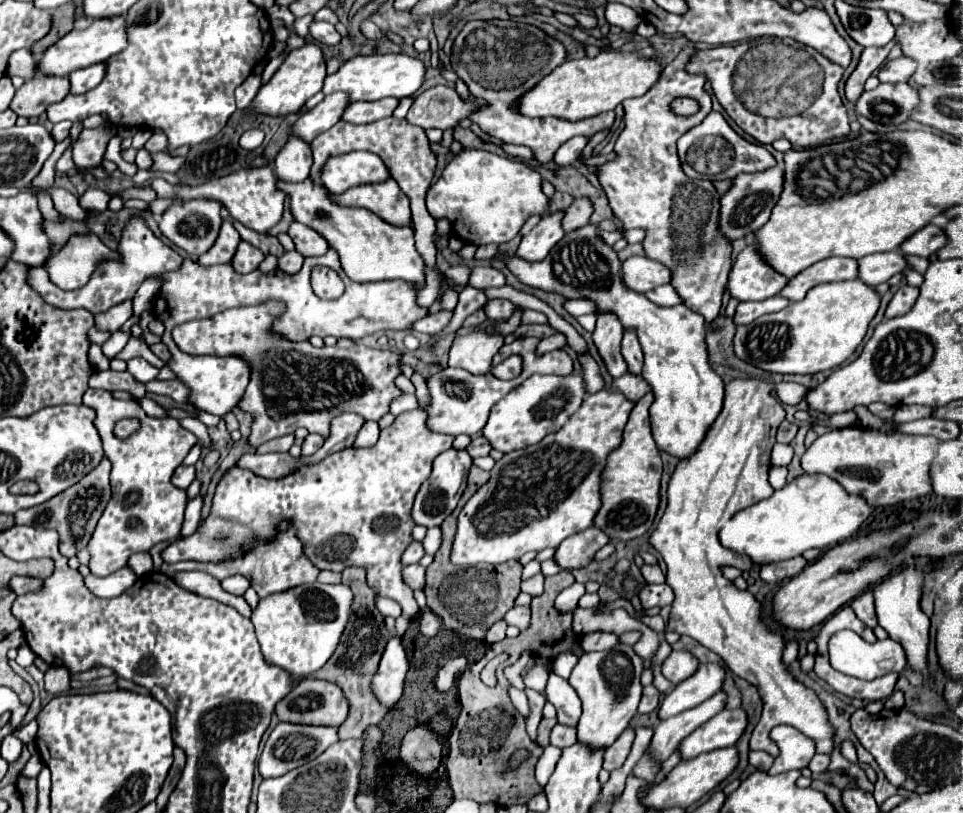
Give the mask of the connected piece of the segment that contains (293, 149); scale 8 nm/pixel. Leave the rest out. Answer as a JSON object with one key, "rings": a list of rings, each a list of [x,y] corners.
{"rings":[[[293,136],[287,140],[287,144],[275,156],[273,168],[275,168],[275,176],[279,180],[303,182],[305,178],[309,178],[311,164],[313,164],[311,146],[307,142],[303,142],[303,138]]]}

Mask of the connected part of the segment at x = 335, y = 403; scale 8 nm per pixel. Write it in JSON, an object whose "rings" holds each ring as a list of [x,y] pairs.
{"rings":[[[274,300],[259,306],[223,310],[213,318],[193,320],[177,326],[173,330],[173,340],[181,352],[197,354],[197,356],[235,354],[237,358],[245,358],[245,362],[251,366],[251,382],[237,404],[241,410],[253,416],[253,434],[249,436],[251,446],[259,446],[271,438],[285,436],[287,430],[295,430],[301,426],[307,428],[309,432],[317,432],[327,438],[329,422],[345,412],[355,412],[365,420],[379,422],[381,416],[389,412],[389,404],[393,402],[393,398],[403,394],[395,386],[395,378],[401,374],[401,354],[391,350],[373,350],[367,346],[359,346],[349,338],[339,338],[335,346],[323,346],[323,348],[315,348],[309,342],[287,342],[287,338],[271,330],[275,318],[279,318],[279,314],[283,314],[285,310],[286,306],[283,302]]]}

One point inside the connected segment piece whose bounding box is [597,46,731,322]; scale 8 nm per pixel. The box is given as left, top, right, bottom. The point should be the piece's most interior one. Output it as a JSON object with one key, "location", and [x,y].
{"location":[645,184]}

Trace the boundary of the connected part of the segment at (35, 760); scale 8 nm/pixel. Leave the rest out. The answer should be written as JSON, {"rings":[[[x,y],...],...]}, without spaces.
{"rings":[[[31,756],[31,760],[25,764],[25,768],[21,770],[21,776],[25,776],[25,778],[35,778],[39,772],[41,772],[41,768],[43,768],[43,762],[41,762],[41,758],[39,756]]]}

